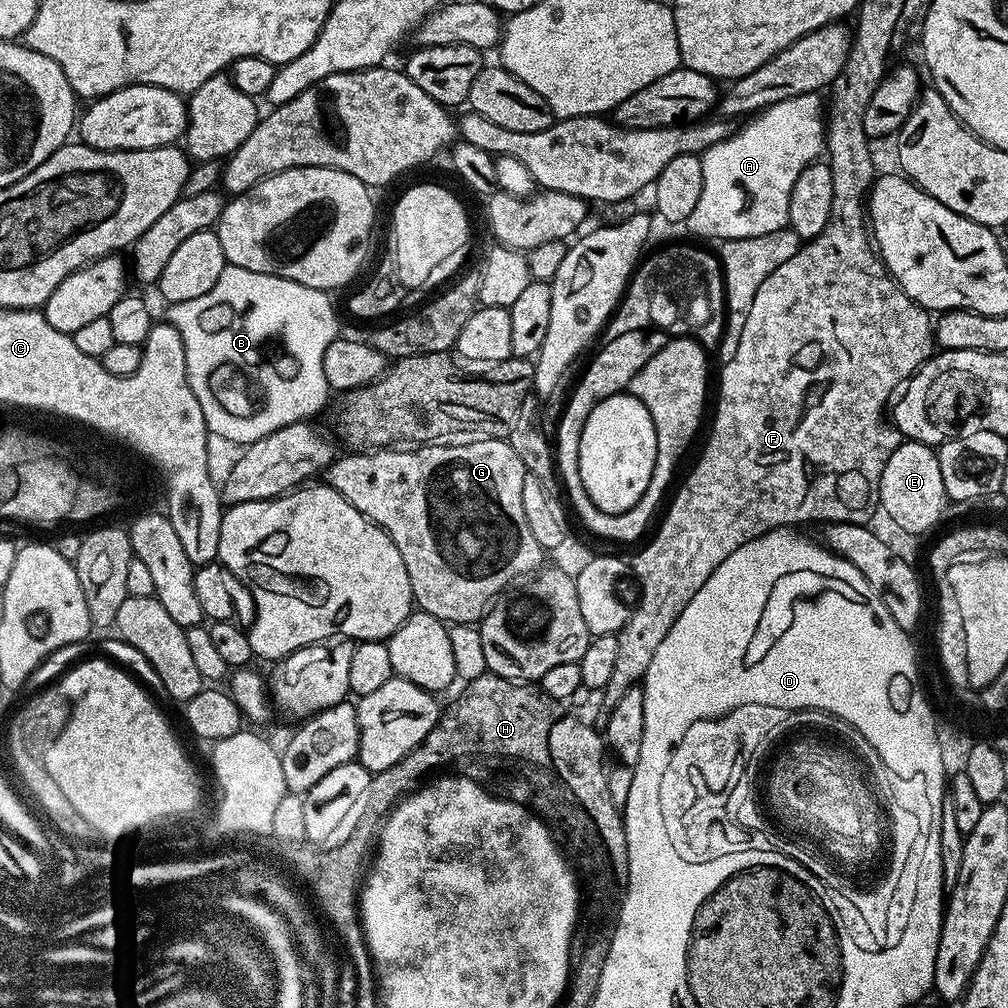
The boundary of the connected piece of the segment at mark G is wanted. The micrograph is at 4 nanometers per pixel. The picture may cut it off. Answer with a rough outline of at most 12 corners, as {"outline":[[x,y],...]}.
{"outline":[[507,439],[337,455],[415,607],[476,624],[545,563]]}

